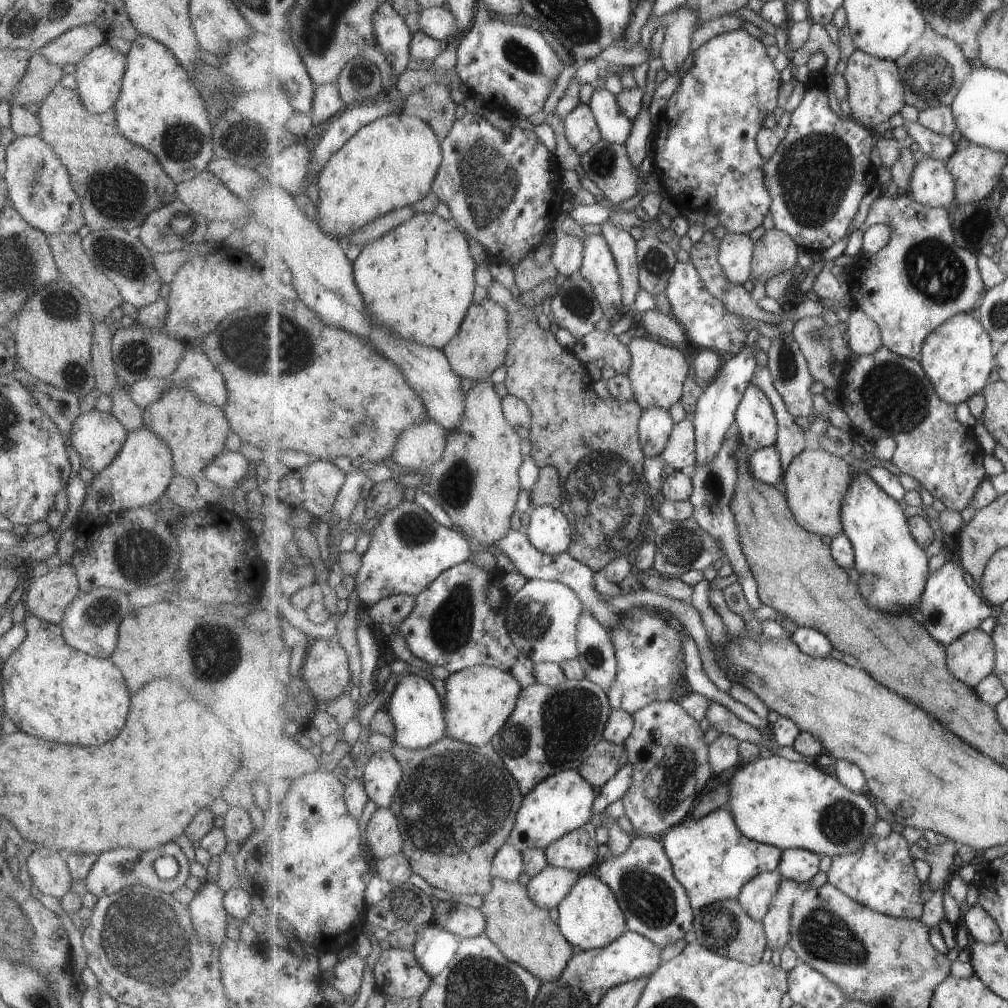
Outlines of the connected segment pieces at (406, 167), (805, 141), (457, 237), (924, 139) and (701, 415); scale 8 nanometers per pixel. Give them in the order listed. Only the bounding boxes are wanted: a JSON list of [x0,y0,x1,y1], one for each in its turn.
[[317,114,444,239],[764,72,878,255],[354,213,475,349],[904,121,957,162],[694,347,757,464]]

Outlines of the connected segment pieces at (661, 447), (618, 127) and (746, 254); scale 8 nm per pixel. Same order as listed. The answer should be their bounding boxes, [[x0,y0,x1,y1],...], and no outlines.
[[640,407,676,456],[589,86,634,145],[719,233,755,287]]

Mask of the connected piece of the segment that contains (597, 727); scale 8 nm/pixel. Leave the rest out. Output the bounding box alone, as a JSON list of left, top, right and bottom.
[491,678,612,796]

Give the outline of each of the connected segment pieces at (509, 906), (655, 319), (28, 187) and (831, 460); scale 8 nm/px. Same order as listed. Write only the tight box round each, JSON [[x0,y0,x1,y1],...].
[[480,876,575,984],[642,309,690,343],[2,135,85,236],[785,448,853,538]]

